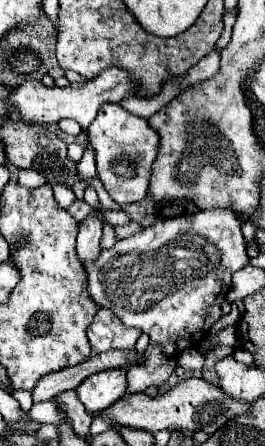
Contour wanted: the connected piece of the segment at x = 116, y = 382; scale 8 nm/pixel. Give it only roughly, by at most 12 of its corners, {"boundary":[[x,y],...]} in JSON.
{"boundary":[[127,368],[89,376],[77,394],[89,414],[127,394]]}

